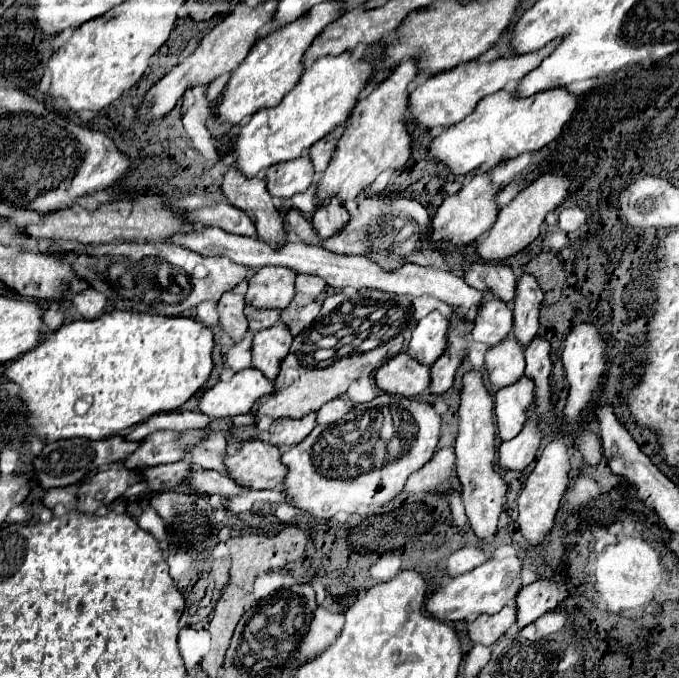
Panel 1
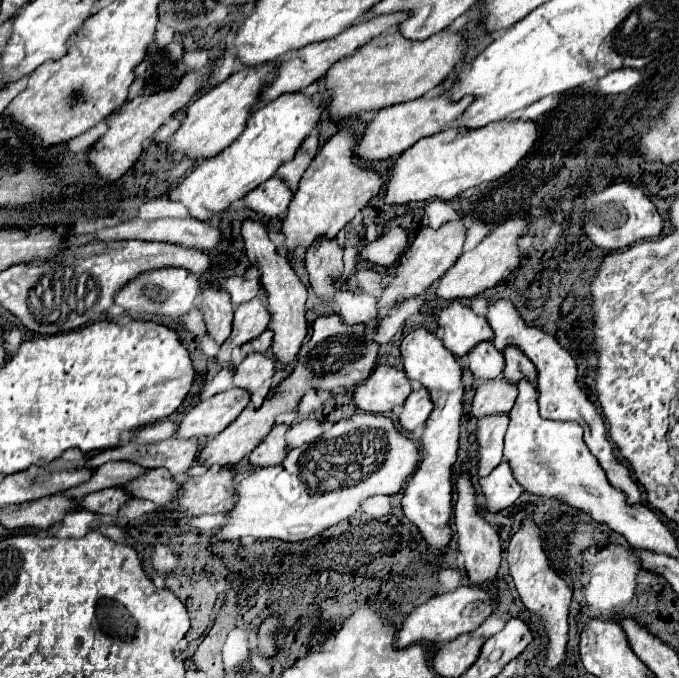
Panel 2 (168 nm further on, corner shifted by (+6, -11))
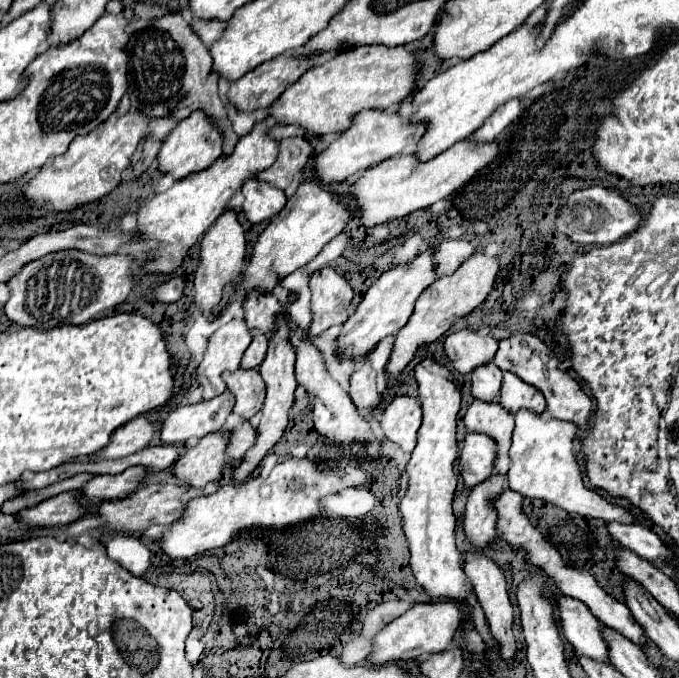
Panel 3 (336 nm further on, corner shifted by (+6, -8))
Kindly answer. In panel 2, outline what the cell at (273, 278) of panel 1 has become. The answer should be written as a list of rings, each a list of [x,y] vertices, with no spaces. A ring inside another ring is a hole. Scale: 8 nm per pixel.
[[[257,296],[257,300],[249,300],[249,304],[239,304],[235,308],[235,320],[233,320],[233,332],[231,336],[223,342],[217,362],[219,364],[229,364],[231,360],[231,350],[235,346],[241,346],[255,336],[259,336],[265,328],[269,326],[269,312],[265,308],[265,296]]]

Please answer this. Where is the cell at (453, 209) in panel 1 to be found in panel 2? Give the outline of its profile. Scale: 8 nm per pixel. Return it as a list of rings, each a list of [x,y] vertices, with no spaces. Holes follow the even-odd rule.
[[[457,218],[453,222],[445,222],[437,230],[433,230],[429,226],[423,228],[415,236],[411,248],[405,250],[405,254],[401,256],[401,262],[397,264],[397,270],[395,270],[395,278],[389,280],[383,296],[379,298],[379,302],[377,302],[379,318],[377,320],[385,318],[389,306],[397,306],[399,300],[405,300],[405,298],[411,298],[411,296],[417,296],[417,294],[425,292],[435,280],[439,280],[457,262],[457,258],[463,254],[465,234],[467,234],[467,228],[465,228],[463,218]]]

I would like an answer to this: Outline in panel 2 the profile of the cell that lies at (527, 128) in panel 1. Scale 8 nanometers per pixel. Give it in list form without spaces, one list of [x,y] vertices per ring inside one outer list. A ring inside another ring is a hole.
[[[501,120],[475,130],[451,126],[435,136],[419,140],[397,158],[385,198],[389,204],[431,198],[451,200],[467,188],[509,174],[533,150],[537,136],[539,126],[535,120]]]

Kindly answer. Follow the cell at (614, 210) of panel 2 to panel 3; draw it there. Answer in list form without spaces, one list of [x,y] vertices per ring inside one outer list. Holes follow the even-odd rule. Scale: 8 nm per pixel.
[[[599,185],[571,193],[567,205],[559,207],[555,227],[559,233],[569,237],[579,245],[611,245],[629,233],[633,233],[641,223],[639,209],[627,203],[615,189],[605,189]]]

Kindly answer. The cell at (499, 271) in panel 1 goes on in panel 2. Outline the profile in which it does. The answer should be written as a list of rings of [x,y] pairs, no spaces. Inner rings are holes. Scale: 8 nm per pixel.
[[[497,298],[497,300],[489,300],[487,304],[487,314],[485,318],[489,320],[489,326],[493,328],[493,344],[503,350],[507,344],[515,344],[519,346],[529,358],[531,362],[537,366],[537,388],[539,388],[539,410],[543,418],[551,418],[551,420],[573,420],[577,422],[583,430],[585,430],[585,444],[589,446],[589,450],[595,454],[595,458],[599,460],[601,468],[605,470],[609,484],[613,484],[615,488],[621,488],[621,492],[625,492],[627,504],[641,504],[641,488],[639,484],[631,478],[631,470],[621,464],[613,452],[613,446],[607,438],[607,428],[603,418],[597,414],[595,406],[589,402],[589,398],[585,396],[585,392],[577,386],[577,366],[575,360],[571,358],[571,354],[567,350],[563,350],[553,336],[545,334],[541,328],[537,326],[529,326],[523,316],[519,314],[519,310],[515,308],[515,304],[507,298]]]

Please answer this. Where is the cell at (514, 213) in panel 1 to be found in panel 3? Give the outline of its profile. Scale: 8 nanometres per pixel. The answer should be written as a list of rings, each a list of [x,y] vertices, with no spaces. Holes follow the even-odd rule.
[[[475,253],[453,275],[437,279],[433,285],[429,285],[417,299],[413,315],[411,315],[409,323],[405,325],[405,329],[401,329],[395,335],[393,353],[385,367],[385,373],[389,377],[397,379],[403,373],[403,369],[411,363],[411,359],[415,357],[415,351],[419,347],[437,341],[445,331],[449,331],[453,317],[459,319],[459,317],[469,315],[489,295],[497,271],[499,271],[499,261],[495,257],[489,257],[485,253]]]

